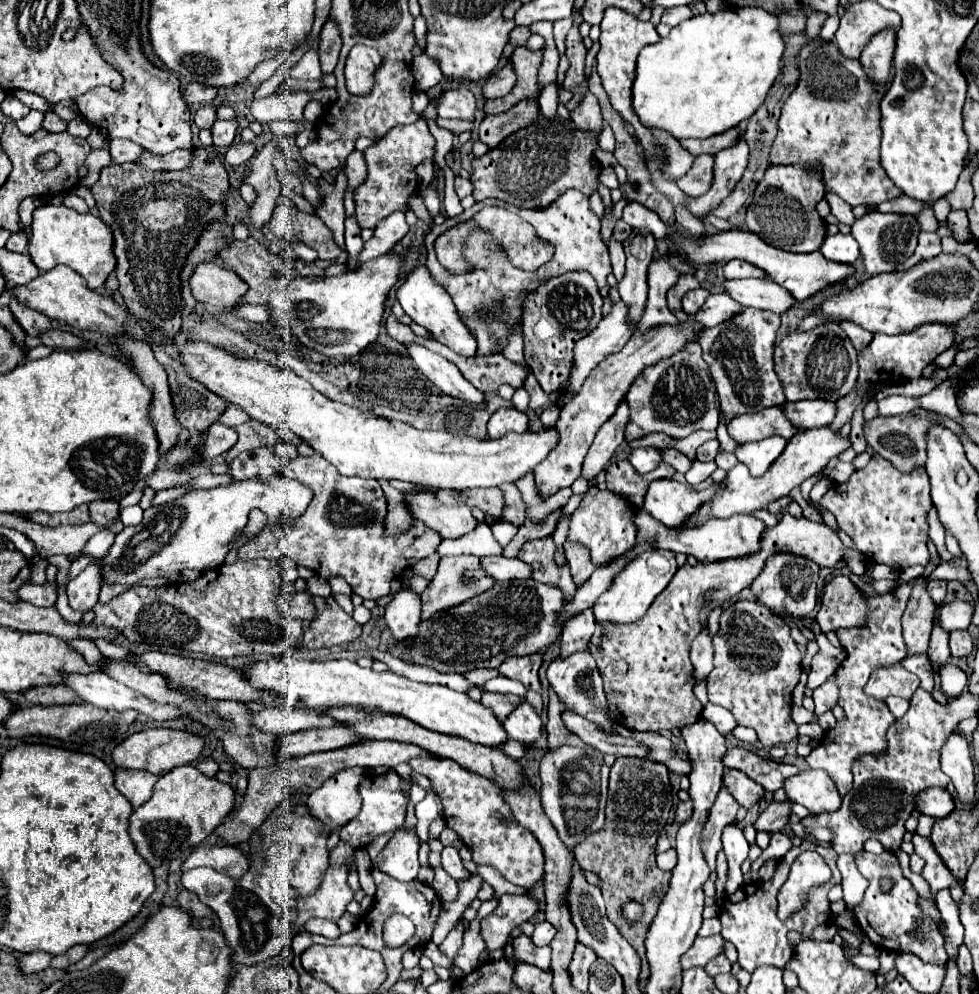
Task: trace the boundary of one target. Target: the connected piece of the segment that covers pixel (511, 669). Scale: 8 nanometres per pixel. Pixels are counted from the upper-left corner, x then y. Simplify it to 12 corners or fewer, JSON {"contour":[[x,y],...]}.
{"contour":[[540,653],[510,657],[498,671],[540,693]]}

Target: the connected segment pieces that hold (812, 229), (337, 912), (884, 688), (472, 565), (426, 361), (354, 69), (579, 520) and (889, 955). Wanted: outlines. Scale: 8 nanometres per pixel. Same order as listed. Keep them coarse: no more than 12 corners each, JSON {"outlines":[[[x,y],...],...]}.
{"outlines":[[[772,165],[746,209],[768,245],[818,251],[822,169]],[[332,865],[312,897],[298,897],[296,925],[338,921],[354,899],[344,865]],[[904,667],[874,671],[864,693],[910,699],[920,679]],[[474,555],[442,557],[422,619],[490,589]],[[408,345],[416,367],[446,395],[482,405],[486,395],[460,369],[422,345]],[[356,45],[345,64],[346,89],[364,97],[372,91],[382,57]],[[590,487],[566,541],[604,567],[636,545],[636,507]],[[883,949],[877,973],[885,975],[895,968],[898,953]]]}

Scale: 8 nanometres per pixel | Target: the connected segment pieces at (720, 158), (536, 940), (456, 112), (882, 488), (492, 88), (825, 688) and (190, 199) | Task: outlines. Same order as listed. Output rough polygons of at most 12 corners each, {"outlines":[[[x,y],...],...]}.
{"outlines":[[[746,141],[714,155],[712,187],[682,205],[706,219],[736,187],[748,163]],[[548,921],[534,925],[530,939],[536,947],[550,945],[556,929]],[[458,87],[432,101],[439,117],[474,119],[476,99]],[[874,455],[808,501],[894,571],[926,565],[930,481]],[[512,65],[484,81],[484,99],[504,97],[516,81]],[[834,677],[814,689],[814,713],[830,711],[836,705],[838,689]],[[106,167],[90,187],[114,231],[118,293],[180,331],[178,271],[224,221],[228,171]]]}

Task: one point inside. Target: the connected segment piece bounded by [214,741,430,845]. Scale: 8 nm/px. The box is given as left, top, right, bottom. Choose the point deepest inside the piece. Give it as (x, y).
(267, 786)

